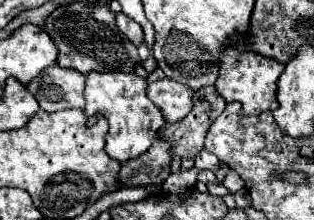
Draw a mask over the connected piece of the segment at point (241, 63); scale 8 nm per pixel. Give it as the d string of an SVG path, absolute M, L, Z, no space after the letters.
M229 48L223 58L219 60L219 76L215 82L217 92L225 98L225 102L241 102L243 114L261 114L261 112L273 112L279 108L277 104L277 80L283 72L283 64L265 58L253 50L245 48Z

